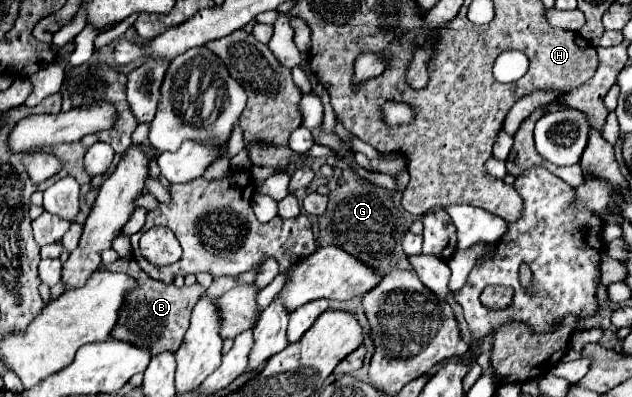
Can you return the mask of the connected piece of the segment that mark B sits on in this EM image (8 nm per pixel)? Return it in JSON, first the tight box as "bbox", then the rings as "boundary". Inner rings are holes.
{"bbox":[101,258,205,354],"boundary":[[[119,258],[117,262],[113,262],[109,266],[101,266],[101,268],[111,270],[111,272],[125,272],[125,274],[133,276],[135,280],[139,280],[137,292],[131,292],[125,298],[125,308],[121,310],[119,324],[113,330],[111,338],[129,340],[131,344],[141,344],[145,348],[151,346],[153,354],[165,352],[165,350],[175,352],[181,346],[185,330],[189,328],[191,310],[193,310],[195,302],[205,294],[205,288],[201,284],[193,284],[193,286],[185,284],[183,288],[177,288],[175,284],[165,284],[163,280],[155,280],[149,274],[145,274],[133,258]]]}

